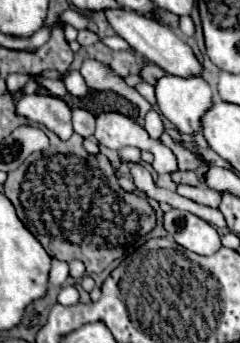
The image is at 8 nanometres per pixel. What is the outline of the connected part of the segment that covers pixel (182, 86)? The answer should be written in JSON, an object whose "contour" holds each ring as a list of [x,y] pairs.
{"contour":[[[166,74],[156,84],[156,98],[158,98],[160,112],[182,134],[188,134],[188,136],[194,136],[198,132],[202,132],[202,114],[206,114],[206,110],[210,110],[210,106],[214,104],[212,88],[208,86],[208,82],[204,78],[198,78],[198,76],[196,78],[178,78],[178,76]]]}

